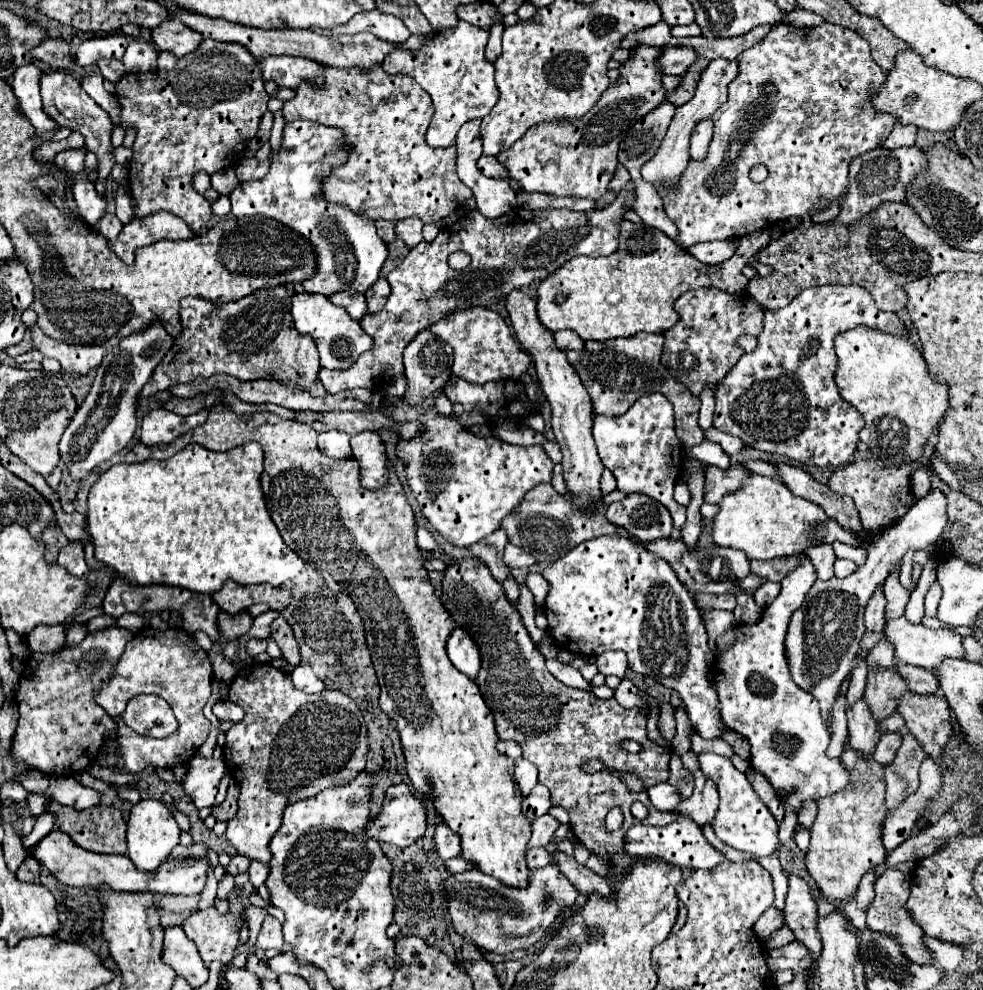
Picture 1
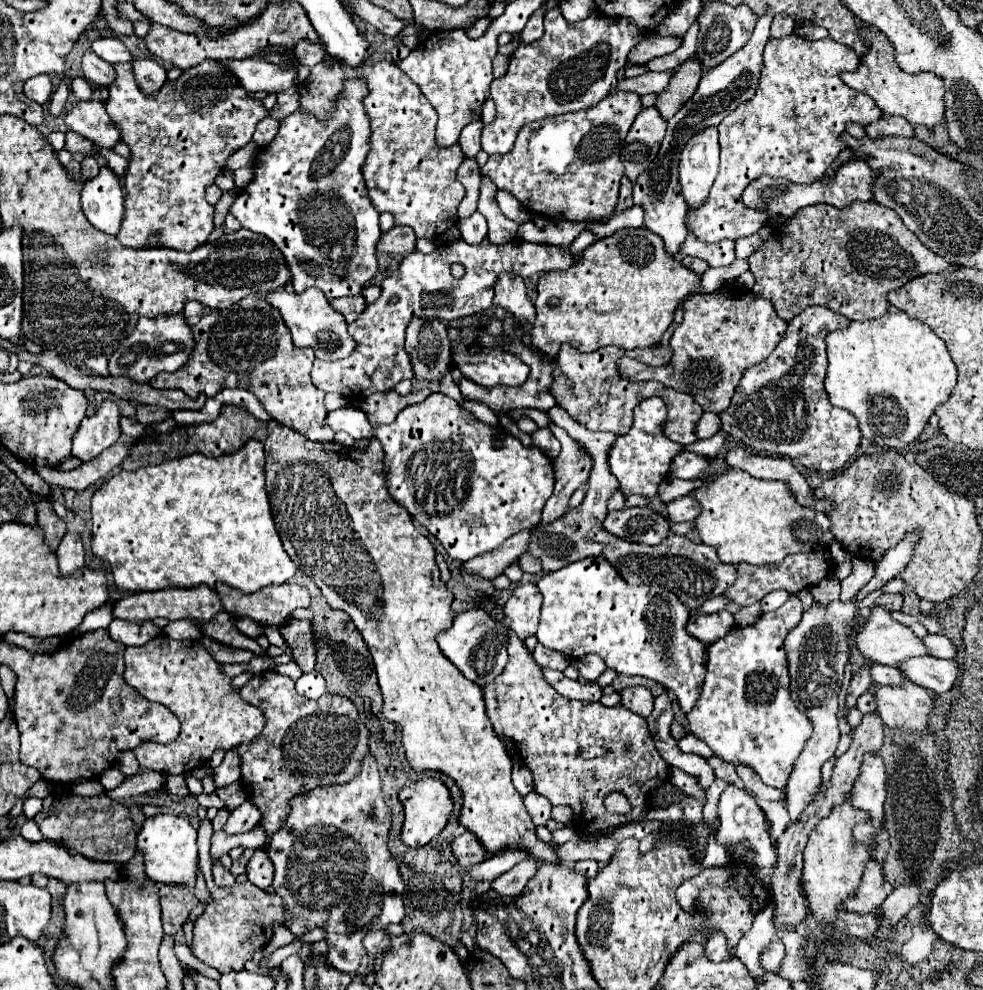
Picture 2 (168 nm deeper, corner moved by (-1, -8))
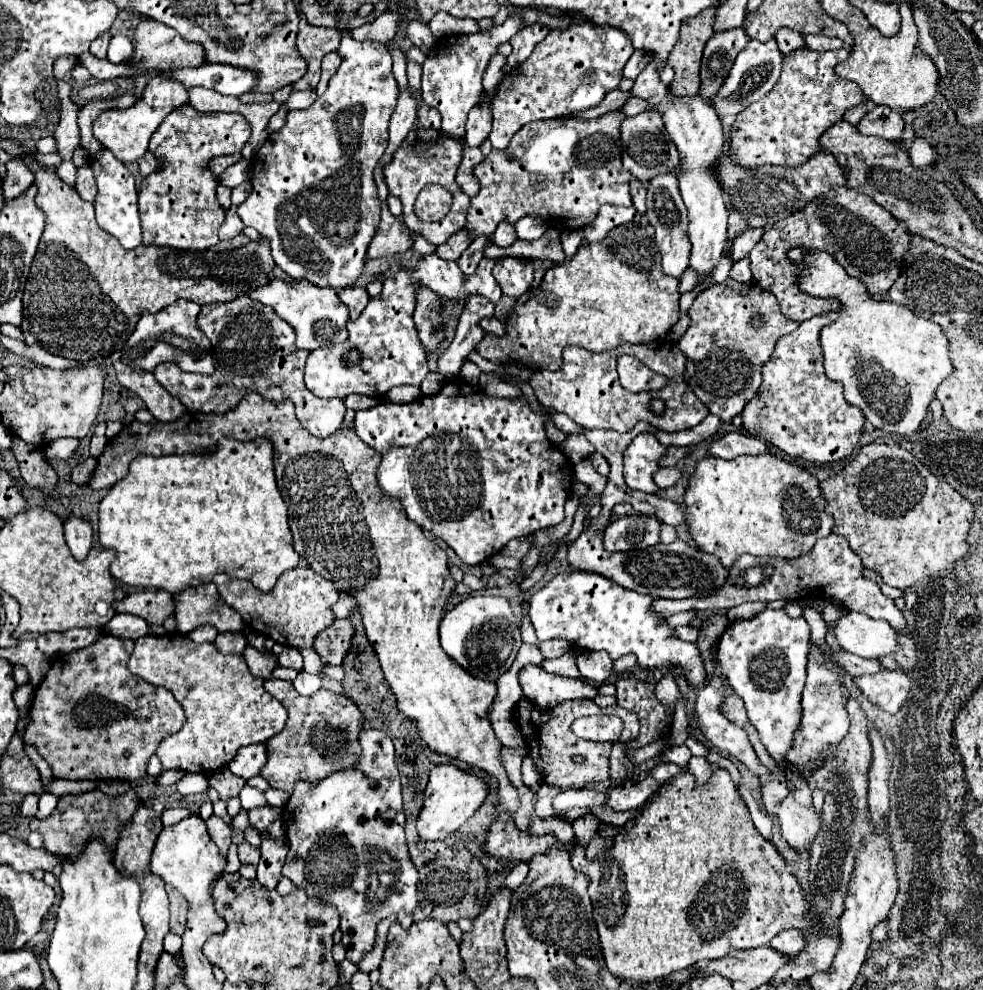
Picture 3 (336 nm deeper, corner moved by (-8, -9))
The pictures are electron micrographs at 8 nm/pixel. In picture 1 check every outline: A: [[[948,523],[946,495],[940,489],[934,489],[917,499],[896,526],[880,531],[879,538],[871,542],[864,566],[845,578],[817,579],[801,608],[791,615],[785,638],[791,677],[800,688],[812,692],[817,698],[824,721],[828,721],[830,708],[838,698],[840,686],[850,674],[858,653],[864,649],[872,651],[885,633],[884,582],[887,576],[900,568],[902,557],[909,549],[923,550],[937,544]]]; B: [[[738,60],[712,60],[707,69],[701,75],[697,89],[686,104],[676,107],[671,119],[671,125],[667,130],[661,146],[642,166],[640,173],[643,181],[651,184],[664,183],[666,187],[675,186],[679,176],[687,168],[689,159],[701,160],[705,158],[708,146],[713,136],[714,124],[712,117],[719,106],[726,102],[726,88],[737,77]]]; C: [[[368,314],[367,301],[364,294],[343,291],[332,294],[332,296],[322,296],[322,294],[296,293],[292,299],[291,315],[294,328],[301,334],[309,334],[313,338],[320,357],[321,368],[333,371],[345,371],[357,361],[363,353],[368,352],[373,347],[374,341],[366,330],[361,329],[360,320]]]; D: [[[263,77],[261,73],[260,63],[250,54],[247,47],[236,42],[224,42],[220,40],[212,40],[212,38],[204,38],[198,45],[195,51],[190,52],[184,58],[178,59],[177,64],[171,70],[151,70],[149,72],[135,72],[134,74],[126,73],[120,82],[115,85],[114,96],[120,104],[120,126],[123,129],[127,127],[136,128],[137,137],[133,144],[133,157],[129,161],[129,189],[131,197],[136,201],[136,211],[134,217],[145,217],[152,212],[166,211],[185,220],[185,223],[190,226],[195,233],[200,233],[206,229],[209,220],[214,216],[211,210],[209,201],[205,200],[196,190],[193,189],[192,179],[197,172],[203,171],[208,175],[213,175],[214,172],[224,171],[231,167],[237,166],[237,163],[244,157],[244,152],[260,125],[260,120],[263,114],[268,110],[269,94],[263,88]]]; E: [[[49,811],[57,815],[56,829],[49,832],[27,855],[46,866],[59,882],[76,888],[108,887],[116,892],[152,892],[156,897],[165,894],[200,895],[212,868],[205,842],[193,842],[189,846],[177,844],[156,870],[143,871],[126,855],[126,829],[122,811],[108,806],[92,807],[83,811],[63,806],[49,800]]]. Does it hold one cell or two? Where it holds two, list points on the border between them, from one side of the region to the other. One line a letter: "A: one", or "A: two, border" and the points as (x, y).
A: two, border (883, 585), (880, 584), (874, 590), (864, 607), (865, 631), (859, 643), (860, 651)
B: two, border (711, 119), (703, 118), (693, 127), (689, 136), (690, 157)
C: two, border (328, 296), (330, 301), (342, 307), (353, 319), (359, 321)
D: one
E: two, border (56, 829), (64, 831), (75, 843), (90, 851), (125, 855)

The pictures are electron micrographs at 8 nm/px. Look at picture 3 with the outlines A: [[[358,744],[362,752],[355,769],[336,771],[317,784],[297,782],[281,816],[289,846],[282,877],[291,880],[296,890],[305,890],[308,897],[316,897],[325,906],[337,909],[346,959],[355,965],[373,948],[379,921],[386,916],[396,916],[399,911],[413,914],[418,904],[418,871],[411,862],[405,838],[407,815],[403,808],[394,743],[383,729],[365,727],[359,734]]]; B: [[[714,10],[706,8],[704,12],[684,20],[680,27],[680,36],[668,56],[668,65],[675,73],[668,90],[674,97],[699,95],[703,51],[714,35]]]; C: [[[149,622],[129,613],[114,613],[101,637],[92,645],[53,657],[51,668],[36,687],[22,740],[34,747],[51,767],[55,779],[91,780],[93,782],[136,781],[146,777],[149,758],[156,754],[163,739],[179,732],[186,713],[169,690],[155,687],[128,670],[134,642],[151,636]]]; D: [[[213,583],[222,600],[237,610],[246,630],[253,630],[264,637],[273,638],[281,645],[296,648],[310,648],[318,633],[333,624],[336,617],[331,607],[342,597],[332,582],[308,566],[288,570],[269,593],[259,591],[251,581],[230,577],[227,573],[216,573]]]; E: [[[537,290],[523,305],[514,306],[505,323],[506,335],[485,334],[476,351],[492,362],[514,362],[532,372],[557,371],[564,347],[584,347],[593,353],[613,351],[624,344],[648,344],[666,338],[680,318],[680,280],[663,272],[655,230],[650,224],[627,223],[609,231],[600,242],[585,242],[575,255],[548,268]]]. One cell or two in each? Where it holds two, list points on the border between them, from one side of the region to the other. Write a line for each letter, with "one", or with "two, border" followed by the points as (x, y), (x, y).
A: one
B: one
C: two, border (104, 631), (108, 631), (120, 638), (130, 639), (133, 642)
D: one
E: one

